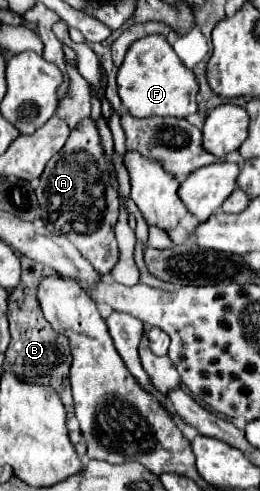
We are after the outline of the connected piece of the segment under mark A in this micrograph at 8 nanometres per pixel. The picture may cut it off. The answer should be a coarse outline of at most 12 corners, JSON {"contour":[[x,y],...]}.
{"contour":[[84,119],[36,187],[40,217],[106,275],[120,213]]}

